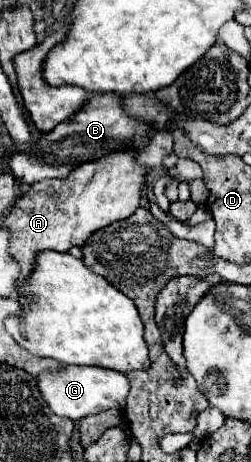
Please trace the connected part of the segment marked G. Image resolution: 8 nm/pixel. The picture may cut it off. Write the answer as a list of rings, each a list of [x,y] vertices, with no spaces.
[[[64,365],[60,371],[42,371],[38,377],[40,393],[44,395],[44,401],[48,407],[62,417],[68,417],[72,421],[78,421],[82,417],[102,413],[106,409],[124,409],[124,399],[130,391],[130,383],[124,373],[102,369],[102,367],[76,367],[76,365]]]

